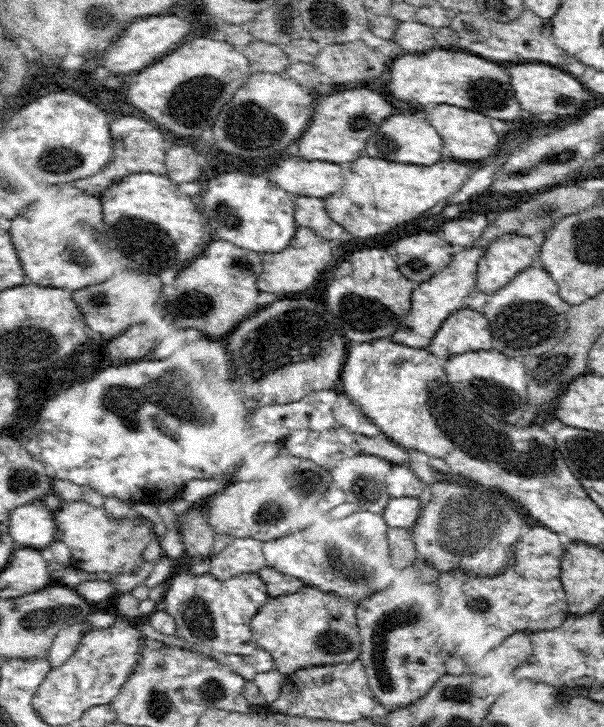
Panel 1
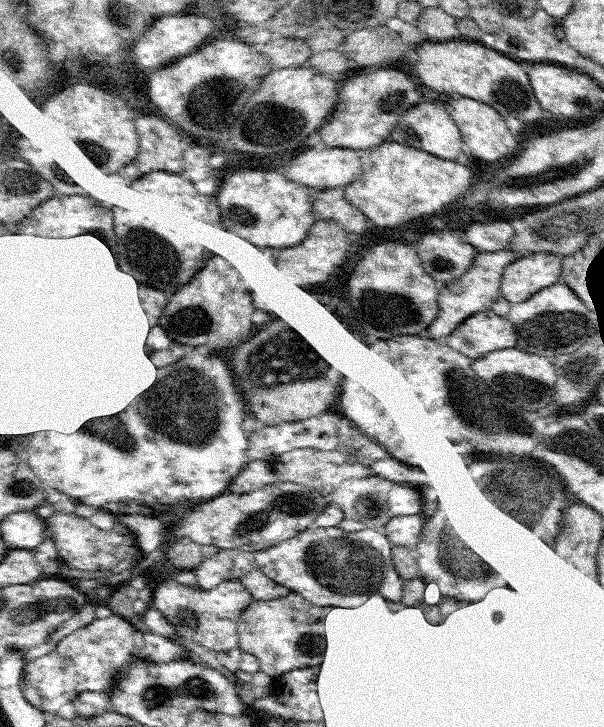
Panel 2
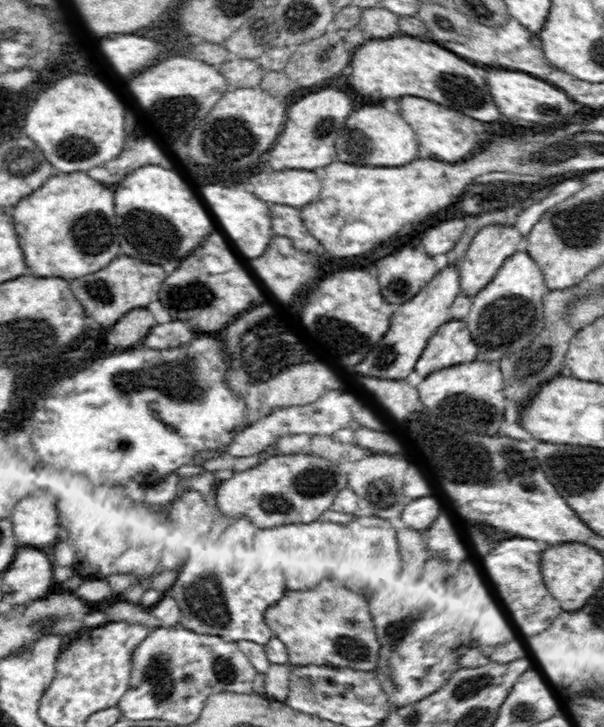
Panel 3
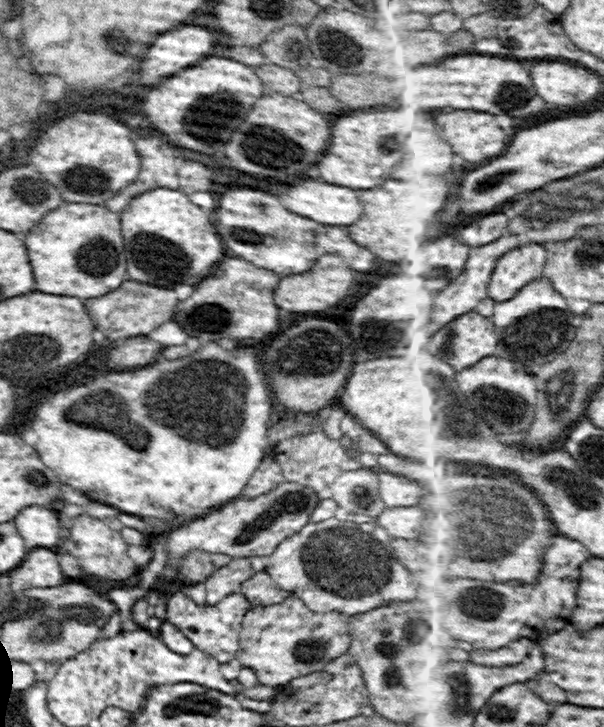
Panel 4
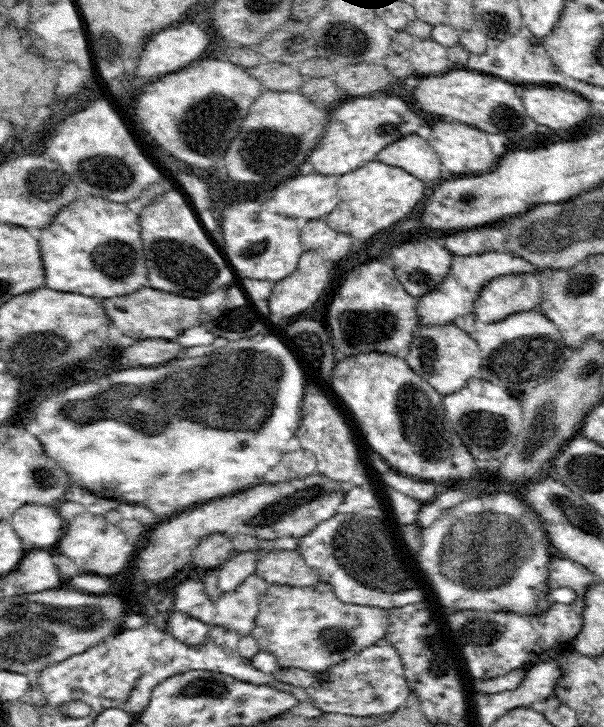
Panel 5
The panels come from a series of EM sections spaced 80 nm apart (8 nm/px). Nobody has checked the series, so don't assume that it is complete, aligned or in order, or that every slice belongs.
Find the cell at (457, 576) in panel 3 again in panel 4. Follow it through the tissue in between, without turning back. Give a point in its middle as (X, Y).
(487, 615)

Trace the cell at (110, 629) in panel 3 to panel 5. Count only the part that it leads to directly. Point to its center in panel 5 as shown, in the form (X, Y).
(123, 672)

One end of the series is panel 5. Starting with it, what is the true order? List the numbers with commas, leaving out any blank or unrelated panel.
5, 4, 2, 1, 3

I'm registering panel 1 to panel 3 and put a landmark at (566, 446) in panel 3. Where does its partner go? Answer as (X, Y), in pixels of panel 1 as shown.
(582, 432)

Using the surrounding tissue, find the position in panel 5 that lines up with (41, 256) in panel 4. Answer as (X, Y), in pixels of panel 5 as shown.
(47, 250)

